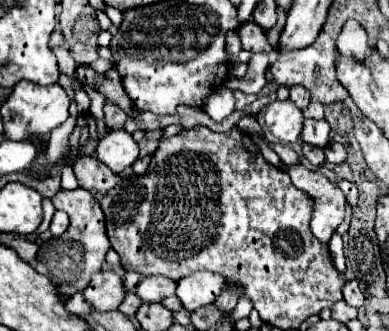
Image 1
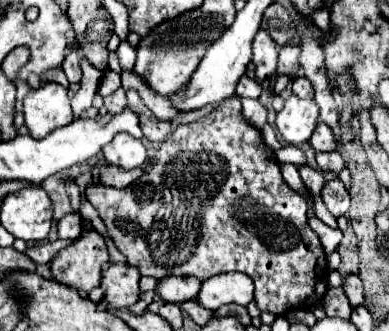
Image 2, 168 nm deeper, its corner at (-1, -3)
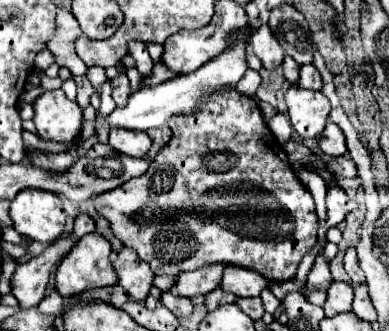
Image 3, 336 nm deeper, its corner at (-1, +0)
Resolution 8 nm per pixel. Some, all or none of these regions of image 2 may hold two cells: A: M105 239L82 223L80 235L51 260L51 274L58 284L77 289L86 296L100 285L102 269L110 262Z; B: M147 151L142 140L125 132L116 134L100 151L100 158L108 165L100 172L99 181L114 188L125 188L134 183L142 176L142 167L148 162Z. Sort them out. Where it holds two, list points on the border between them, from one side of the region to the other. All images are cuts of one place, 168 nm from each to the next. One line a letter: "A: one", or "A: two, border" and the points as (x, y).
A: one
B: two, border (108, 165), (125, 169), (141, 167)

